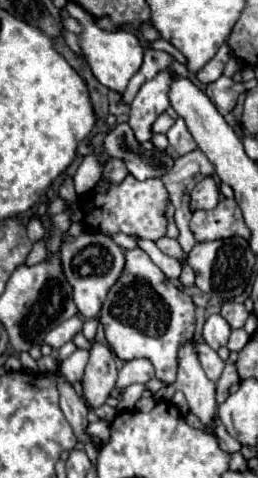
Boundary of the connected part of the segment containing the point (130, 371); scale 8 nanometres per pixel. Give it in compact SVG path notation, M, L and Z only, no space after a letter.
M139 358L139 360L129 360L125 362L125 366L119 370L119 378L117 378L117 388L125 388L129 384L145 384L147 380L153 378L153 364L149 364L149 360Z

